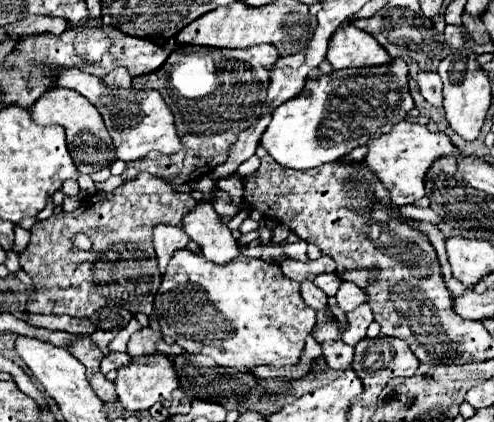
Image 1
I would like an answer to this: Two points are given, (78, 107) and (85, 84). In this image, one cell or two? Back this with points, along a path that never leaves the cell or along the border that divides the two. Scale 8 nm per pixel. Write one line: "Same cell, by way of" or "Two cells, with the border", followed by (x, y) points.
Two cells, with the border (54, 87), (74, 90), (81, 94), (81, 96), (85, 96), (89, 102), (95, 105), (95, 108), (101, 113), (105, 126), (113, 139), (118, 159)

